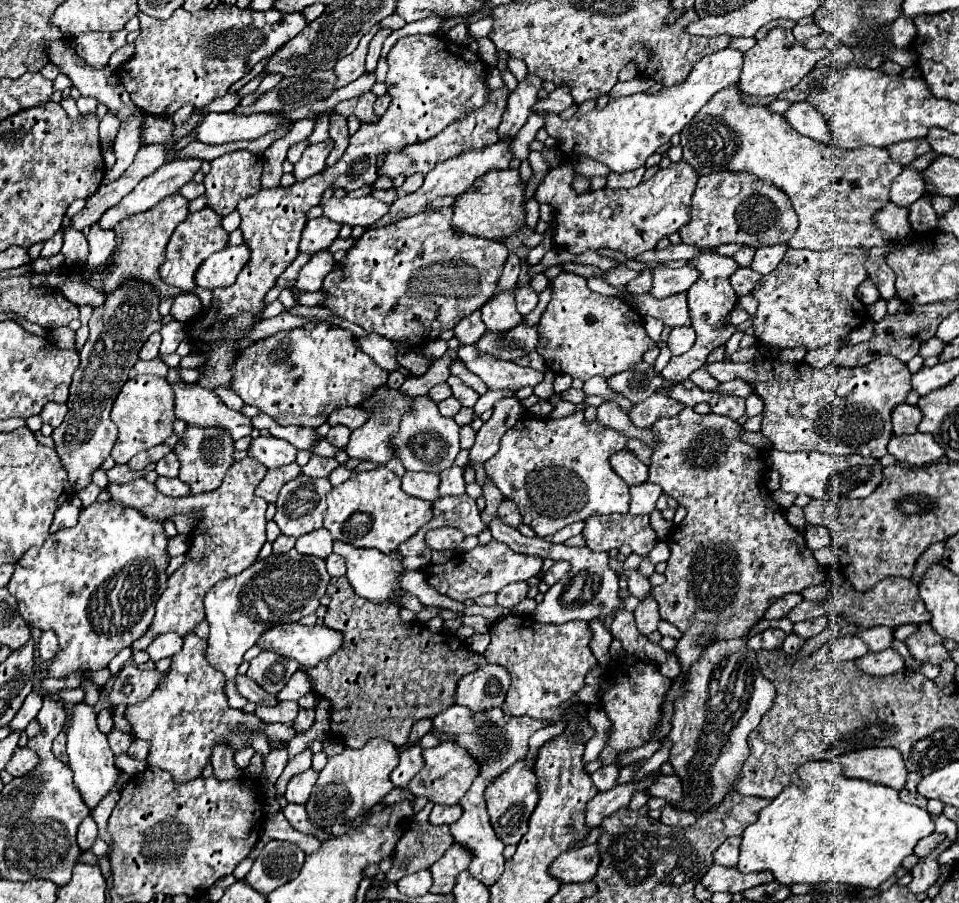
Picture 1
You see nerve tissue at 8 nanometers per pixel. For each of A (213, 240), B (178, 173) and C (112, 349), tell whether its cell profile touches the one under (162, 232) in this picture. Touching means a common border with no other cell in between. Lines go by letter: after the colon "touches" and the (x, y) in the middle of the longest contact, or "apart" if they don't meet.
A: touches (164, 258)
B: touches (145, 210)
C: touches (142, 280)

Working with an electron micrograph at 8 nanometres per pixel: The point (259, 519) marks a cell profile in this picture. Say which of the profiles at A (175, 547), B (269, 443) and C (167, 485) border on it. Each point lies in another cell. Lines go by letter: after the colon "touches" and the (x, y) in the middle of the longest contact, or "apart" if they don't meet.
A: touches (188, 545)
B: touches (258, 461)
C: touches (167, 494)

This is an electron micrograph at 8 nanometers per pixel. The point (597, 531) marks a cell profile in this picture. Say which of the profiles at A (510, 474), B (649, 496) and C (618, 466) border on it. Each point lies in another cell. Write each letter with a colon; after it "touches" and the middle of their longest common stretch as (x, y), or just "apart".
A: touches (605, 514)
B: touches (637, 514)
C: apart

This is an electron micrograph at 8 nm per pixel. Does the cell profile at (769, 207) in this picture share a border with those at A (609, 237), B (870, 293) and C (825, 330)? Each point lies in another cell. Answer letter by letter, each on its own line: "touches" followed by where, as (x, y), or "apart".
A: touches (691, 205)
B: apart
C: touches (771, 245)

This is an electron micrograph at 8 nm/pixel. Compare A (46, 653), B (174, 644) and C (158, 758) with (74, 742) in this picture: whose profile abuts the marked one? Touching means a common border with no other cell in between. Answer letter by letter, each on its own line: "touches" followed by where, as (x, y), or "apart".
A: apart
B: apart
C: apart

